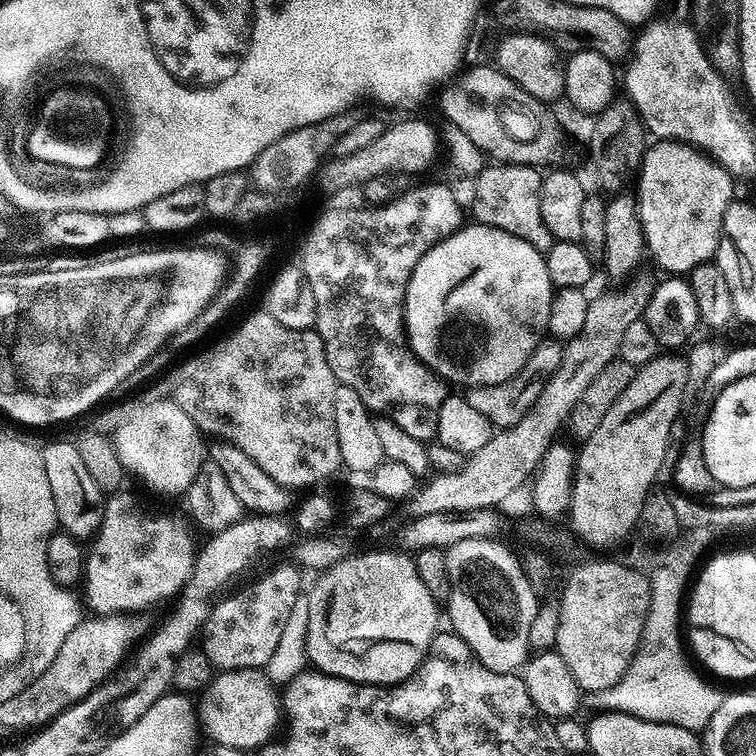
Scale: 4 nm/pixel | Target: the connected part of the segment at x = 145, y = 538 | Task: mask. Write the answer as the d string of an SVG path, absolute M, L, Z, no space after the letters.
M121 490L115 494L109 495L104 502L104 517L100 523L100 529L96 531L96 535L91 537L90 545L92 544L92 549L87 549L86 559L82 564L82 589L84 588L83 599L86 601L88 599L88 604L93 609L91 610L96 614L138 614L143 610L148 610L151 604L156 604L159 600L166 600L170 596L175 597L177 593L181 591L184 585L187 583L192 574L193 564L196 561L197 549L194 547L192 549L192 540L188 537L188 532L183 528L182 525L178 524L176 521L171 520L168 516L151 516L150 513L144 512L144 508L131 496L127 490Z

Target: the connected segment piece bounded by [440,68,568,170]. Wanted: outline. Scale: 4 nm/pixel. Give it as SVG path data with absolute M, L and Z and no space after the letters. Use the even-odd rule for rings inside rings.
M472 68L469 72L461 71L458 78L443 89L440 96L440 112L447 123L453 124L474 142L484 158L497 164L530 164L541 170L549 166L560 166L568 152L564 136L556 128L541 127L533 140L510 138L500 120L500 112L482 93L488 88L488 72L484 68ZM449 87L449 88L448 88ZM448 88L448 89L447 89ZM547 164L552 164L548 165Z

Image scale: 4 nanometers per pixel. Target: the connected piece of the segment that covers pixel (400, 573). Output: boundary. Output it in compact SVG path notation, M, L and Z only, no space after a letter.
M391 550L392 552L364 552L361 556L349 554L342 562L338 562L328 571L319 573L316 585L312 588L312 593L307 593L306 603L308 605L308 664L317 672L324 672L328 676L346 678L355 684L379 684L381 686L391 686L402 684L408 681L420 669L420 665L428 659L432 644L432 639L436 636L436 623L440 616L436 613L438 601L426 590L422 583L422 578L418 578L416 561L407 552Z

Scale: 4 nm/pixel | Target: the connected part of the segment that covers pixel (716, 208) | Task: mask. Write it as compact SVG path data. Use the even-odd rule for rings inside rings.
M657 139L645 151L638 164L640 169L640 189L634 195L640 211L640 225L644 231L644 242L647 255L668 274L687 274L694 266L709 263L715 257L716 247L720 245L722 218L726 214L726 206L734 199L732 183L734 177L718 161L691 144L678 140Z

